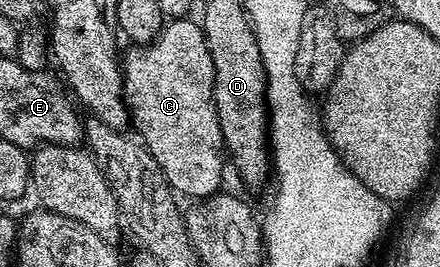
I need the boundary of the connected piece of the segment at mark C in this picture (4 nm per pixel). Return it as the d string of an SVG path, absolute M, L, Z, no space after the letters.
M172 21L166 22L161 32L150 43L130 46L128 48L130 51L126 55L124 52L123 82L125 85L125 106L129 109L129 118L132 126L134 128L137 126L138 133L136 132L136 134L139 136L140 142L149 150L151 157L155 157L159 169L163 169L169 186L173 188L178 196L184 197L184 195L190 195L190 200L196 201L199 199L207 199L210 195L218 194L222 190L221 178L225 175L225 167L227 171L227 152L225 142L223 141L223 133L219 129L219 117L215 109L213 91L201 91L201 95L193 95L193 77L181 77L181 49L179 49L179 39L177 39L179 35L177 35L177 31L179 31L179 27L173 24Z

